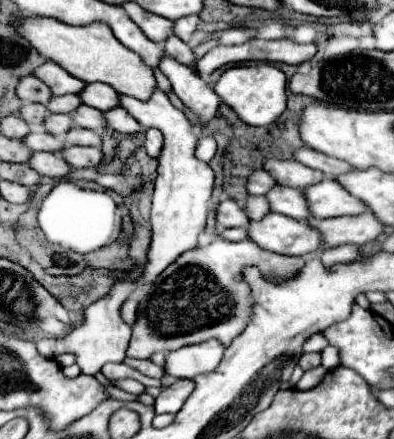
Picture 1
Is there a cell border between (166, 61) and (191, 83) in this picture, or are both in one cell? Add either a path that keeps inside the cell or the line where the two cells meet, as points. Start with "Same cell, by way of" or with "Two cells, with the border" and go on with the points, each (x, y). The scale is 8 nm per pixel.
Same cell, by way of (178, 74)

